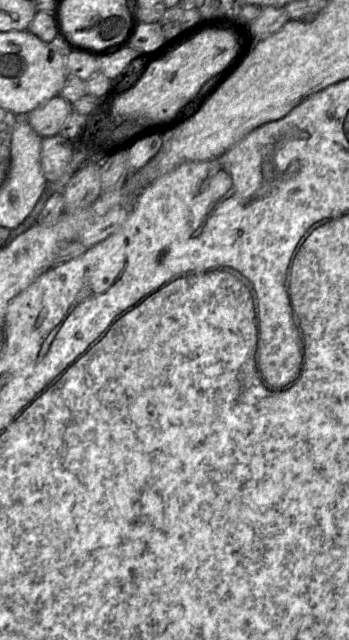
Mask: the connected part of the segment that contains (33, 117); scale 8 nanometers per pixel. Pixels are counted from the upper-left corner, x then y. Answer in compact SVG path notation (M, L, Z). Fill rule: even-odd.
M55 96L30 112L26 118L33 130L44 138L58 135L72 111L72 103L62 96Z

